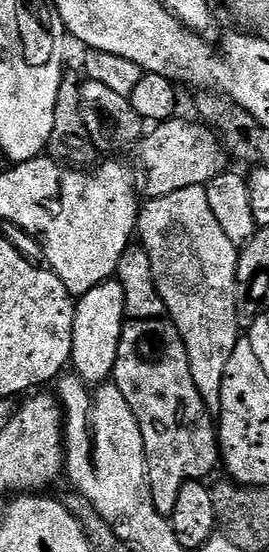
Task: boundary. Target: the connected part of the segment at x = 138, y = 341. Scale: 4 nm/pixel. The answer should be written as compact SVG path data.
M131 243L124 251L118 264L116 279L125 291L126 321L122 325L112 381L118 386L124 399L128 399L128 407L132 407L140 423L140 431L144 435L145 461L148 463L152 503L156 503L156 511L159 511L160 515L170 518L172 507L176 507L176 498L180 495L180 487L184 487L184 483L189 481L209 478L209 473L214 468L219 468L220 450L216 421L208 411L204 399L200 399L196 383L192 383L187 348L184 347L182 336L179 335L179 329L174 325L174 321L167 317L167 309L156 291L152 263L141 244Z

